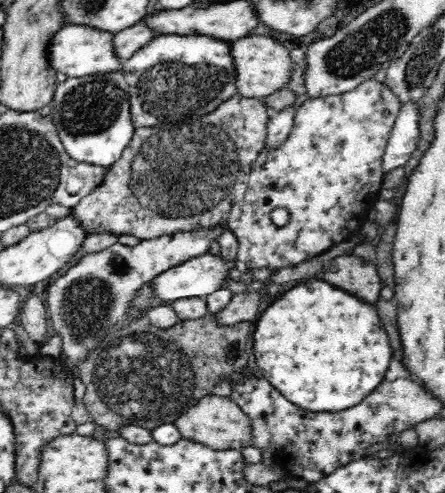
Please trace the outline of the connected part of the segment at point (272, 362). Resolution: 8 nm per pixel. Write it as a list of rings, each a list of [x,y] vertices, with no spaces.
[[[312,280],[292,290],[287,286],[285,292],[256,318],[253,353],[262,376],[272,382],[285,399],[310,412],[340,412],[356,406],[356,402],[362,402],[384,380],[392,358],[390,338],[384,328],[380,328],[376,308],[322,280]]]

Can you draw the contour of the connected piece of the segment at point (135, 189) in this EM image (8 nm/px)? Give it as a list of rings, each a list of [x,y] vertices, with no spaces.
[[[236,93],[224,100],[211,114],[192,117],[177,123],[135,129],[131,144],[120,159],[107,167],[103,182],[71,209],[70,215],[80,221],[88,235],[104,233],[132,235],[141,241],[174,234],[180,230],[198,230],[214,224],[225,224],[231,208],[243,199],[248,189],[252,164],[265,148],[270,114],[261,98]]]

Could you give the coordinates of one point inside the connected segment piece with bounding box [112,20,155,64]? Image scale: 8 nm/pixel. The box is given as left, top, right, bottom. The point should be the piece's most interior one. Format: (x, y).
(126, 42)

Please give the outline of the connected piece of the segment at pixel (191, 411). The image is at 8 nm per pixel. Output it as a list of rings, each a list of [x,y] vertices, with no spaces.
[[[206,395],[175,419],[173,425],[180,431],[180,438],[206,445],[212,450],[240,449],[250,446],[252,438],[250,419],[230,397]]]

